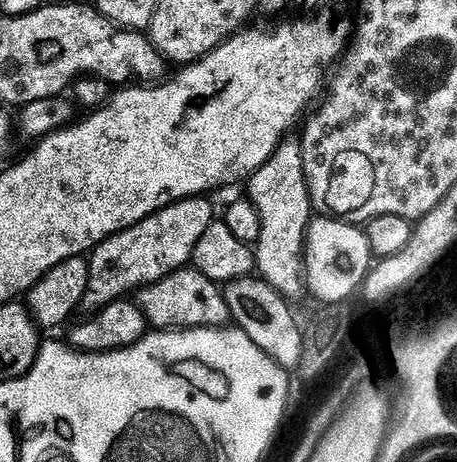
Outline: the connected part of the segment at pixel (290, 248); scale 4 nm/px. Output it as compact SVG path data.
M298 141L280 142L275 155L251 175L249 185L251 200L259 212L259 241L254 247L258 273L277 293L292 294L302 284L298 278L304 274L304 240L313 219L302 145Z

